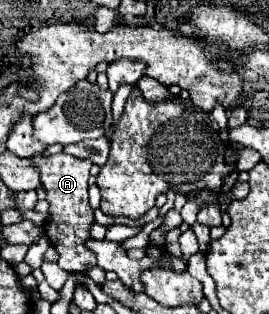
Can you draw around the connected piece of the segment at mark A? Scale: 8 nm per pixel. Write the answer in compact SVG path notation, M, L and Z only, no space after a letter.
M66 153L58 155L34 155L36 167L42 173L42 187L46 189L46 201L50 203L50 219L44 225L44 235L50 239L52 247L58 251L58 265L68 273L82 273L96 265L96 255L84 245L90 237L90 227L94 225L94 209L88 205L88 177L92 161L76 159Z

